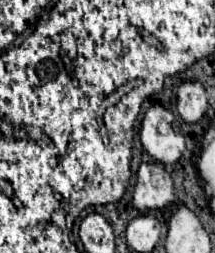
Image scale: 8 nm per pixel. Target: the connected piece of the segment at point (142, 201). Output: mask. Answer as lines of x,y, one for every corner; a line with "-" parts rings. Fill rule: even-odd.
141,163
133,191
133,207
139,211
163,209
173,201
173,181
161,163

